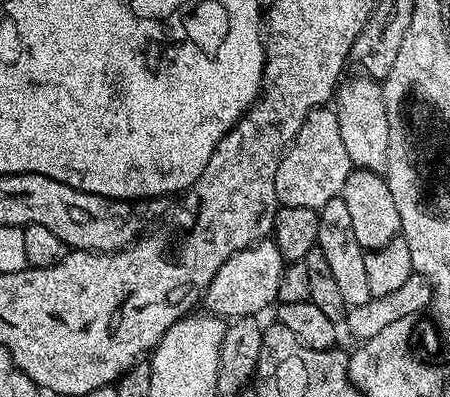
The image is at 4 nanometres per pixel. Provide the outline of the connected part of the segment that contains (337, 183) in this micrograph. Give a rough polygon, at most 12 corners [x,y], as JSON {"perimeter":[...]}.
{"perimeter":[[330,108],[313,110],[276,168],[279,206],[321,210],[352,163]]}

